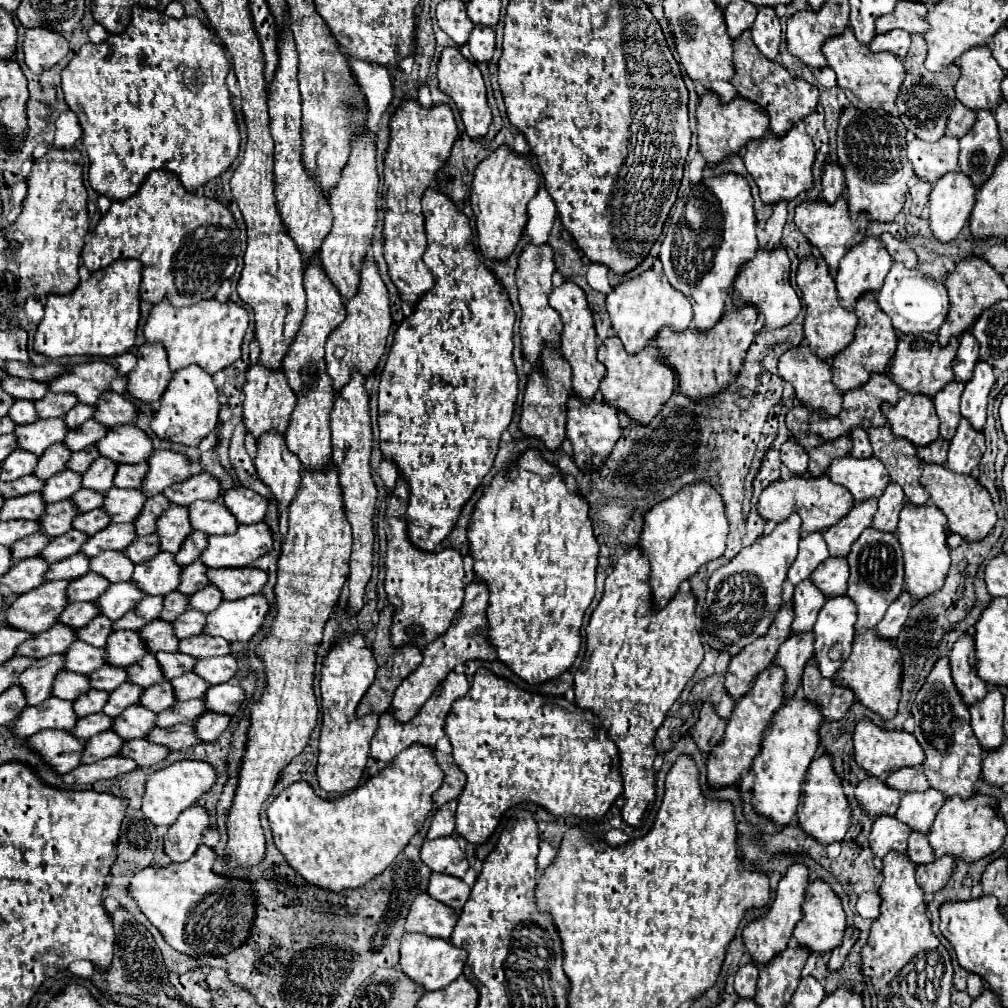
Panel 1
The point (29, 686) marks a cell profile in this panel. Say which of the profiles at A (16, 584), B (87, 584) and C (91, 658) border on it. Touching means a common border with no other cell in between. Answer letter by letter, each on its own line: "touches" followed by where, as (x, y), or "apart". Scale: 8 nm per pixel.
A: apart
B: apart
C: touches (64, 661)

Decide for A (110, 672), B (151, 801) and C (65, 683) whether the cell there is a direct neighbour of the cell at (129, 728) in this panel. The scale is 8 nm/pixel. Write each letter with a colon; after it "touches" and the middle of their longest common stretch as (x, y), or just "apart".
A: apart
B: apart
C: apart

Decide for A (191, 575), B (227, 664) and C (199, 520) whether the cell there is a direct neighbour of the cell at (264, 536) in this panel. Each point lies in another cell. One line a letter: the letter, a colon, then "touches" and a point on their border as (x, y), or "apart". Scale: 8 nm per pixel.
A: touches (203, 563)
B: apart
C: touches (226, 533)

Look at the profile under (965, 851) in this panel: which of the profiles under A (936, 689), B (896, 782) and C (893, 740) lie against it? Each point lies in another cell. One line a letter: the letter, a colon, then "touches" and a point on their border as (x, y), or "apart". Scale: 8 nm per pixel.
A: touches (960, 797)
B: apart
C: apart

